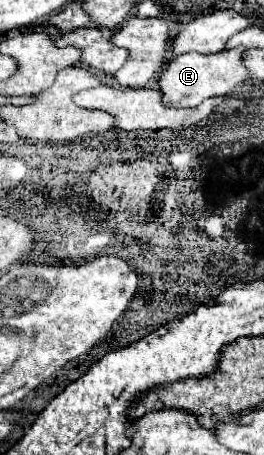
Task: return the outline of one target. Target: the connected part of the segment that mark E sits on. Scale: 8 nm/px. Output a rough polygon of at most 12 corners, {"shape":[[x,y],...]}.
{"shape":[[242,49],[168,59],[162,103],[196,107],[248,79]]}

